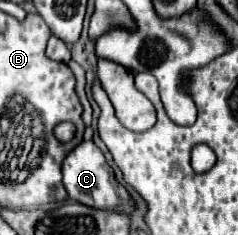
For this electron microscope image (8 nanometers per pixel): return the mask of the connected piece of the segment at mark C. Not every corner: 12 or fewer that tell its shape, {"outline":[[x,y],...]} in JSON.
{"outline":[[94,141],[62,165],[72,201],[128,211],[130,195],[114,179]]}

